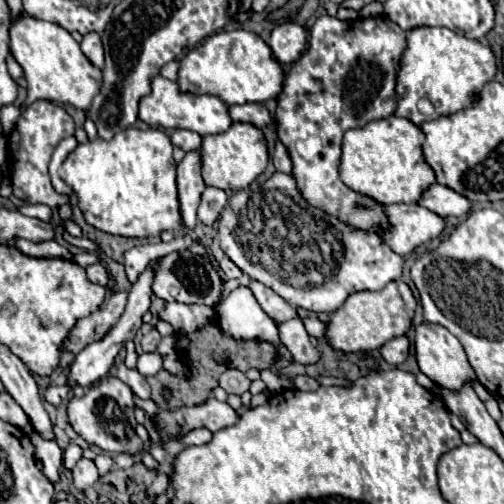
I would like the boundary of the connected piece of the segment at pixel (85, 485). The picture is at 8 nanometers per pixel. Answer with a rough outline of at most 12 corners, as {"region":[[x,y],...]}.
{"region":[[84,456],[72,468],[78,490],[88,490],[100,474]]}

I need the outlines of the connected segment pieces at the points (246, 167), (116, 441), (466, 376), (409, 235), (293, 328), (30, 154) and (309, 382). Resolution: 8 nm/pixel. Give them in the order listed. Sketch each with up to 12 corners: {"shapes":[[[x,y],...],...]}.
{"shapes":[[[232,122],[202,138],[206,184],[236,192],[268,164],[264,132]],[[104,376],[66,406],[106,452],[142,452],[132,390]],[[444,326],[416,328],[422,374],[450,392],[476,384],[460,340]],[[390,204],[382,238],[400,256],[438,238],[442,216],[420,204]],[[300,318],[280,324],[282,344],[294,362],[320,360]],[[38,100],[8,140],[12,194],[28,204],[68,204],[48,176],[72,116]],[[296,376],[292,384],[304,392],[316,390],[320,382],[310,376]]]}

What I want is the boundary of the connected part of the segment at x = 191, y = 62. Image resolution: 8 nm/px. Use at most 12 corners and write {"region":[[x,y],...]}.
{"region":[[212,34],[180,60],[184,92],[268,102],[284,70],[258,34]]}

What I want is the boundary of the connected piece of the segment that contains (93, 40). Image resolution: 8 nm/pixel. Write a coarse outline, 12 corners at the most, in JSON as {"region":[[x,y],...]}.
{"region":[[96,32],[84,34],[80,46],[94,66],[104,68],[104,50]]}

